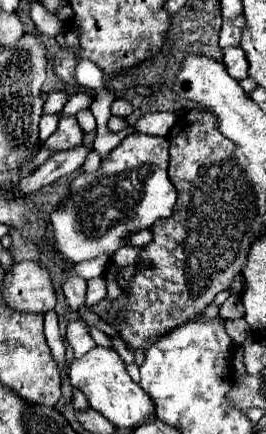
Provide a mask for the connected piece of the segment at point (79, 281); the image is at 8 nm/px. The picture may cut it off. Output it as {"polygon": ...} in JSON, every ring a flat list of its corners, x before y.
{"polygon":[[71,274,65,284,63,284,63,292,65,292,65,300,67,304,77,312,83,304,85,304,85,290,87,290,87,282,85,278]]}

